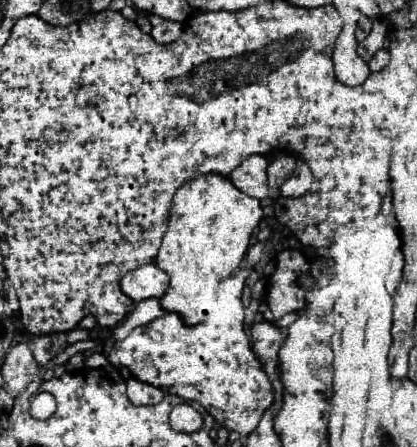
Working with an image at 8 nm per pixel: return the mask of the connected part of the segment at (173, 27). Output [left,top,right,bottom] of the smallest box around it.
[151,20,179,44]

